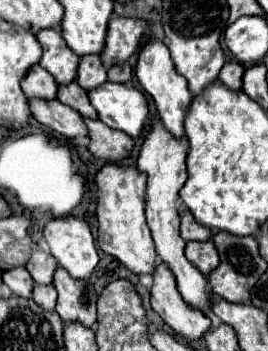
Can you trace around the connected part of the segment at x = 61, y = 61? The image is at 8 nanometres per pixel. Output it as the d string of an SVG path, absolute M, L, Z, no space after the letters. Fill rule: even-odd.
M43 29L37 33L37 41L43 47L43 57L39 65L47 69L57 85L69 85L77 77L77 67L79 67L79 57L63 45L63 37L59 29Z

